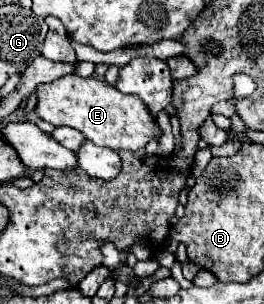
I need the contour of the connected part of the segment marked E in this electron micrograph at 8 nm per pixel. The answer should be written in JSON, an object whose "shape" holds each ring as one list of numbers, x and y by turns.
{"shape":[[69,74,55,82,41,84,37,88,35,112,41,120,53,126,75,128,93,144,107,146,111,150,137,152,139,148,145,148,151,138,157,138,161,134,157,122,151,118,145,104,137,100,137,96,121,94,115,86,103,80,81,78,77,74]]}

